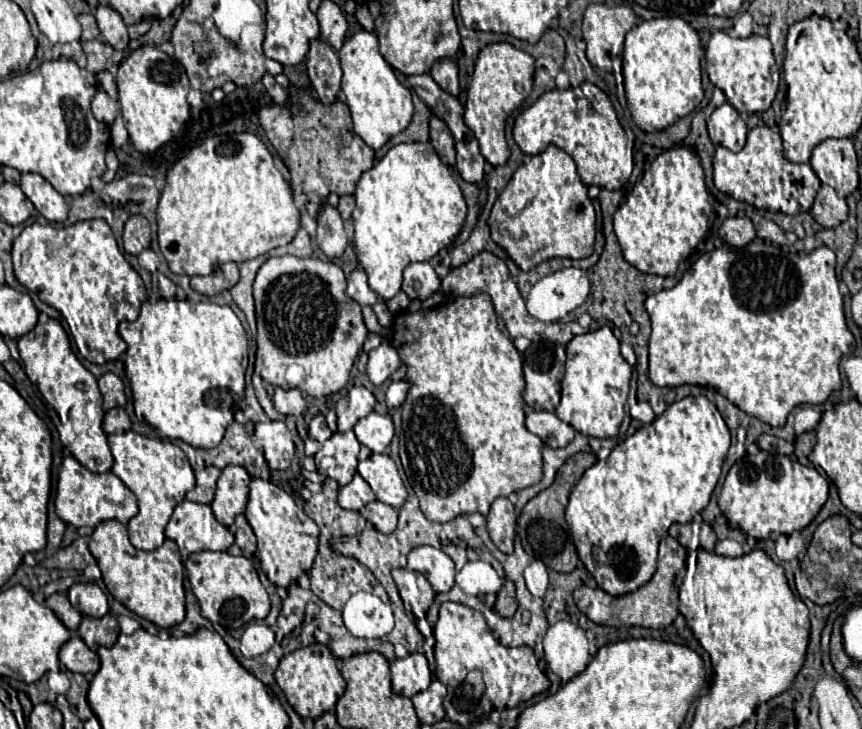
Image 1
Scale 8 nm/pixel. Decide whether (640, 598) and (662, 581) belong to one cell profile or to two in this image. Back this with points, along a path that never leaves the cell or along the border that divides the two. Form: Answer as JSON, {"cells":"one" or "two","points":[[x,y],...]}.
{"cells":"one","points":[[656,594]]}

